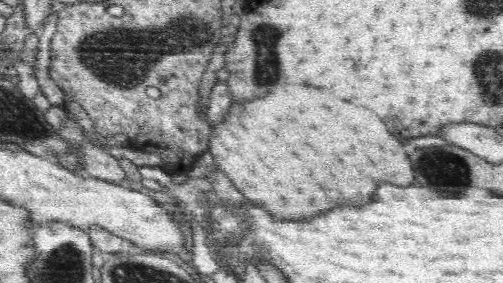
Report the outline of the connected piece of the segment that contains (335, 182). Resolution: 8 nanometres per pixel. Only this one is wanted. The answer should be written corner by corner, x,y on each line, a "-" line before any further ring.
312,87
276,89
276,93
268,93
258,101
246,101
246,105
232,105
226,117
228,119
216,122
211,127
206,150
214,157
219,170
246,195
246,200
250,200
252,204
258,203
256,205
258,208
262,207
270,211
278,220
300,219
304,215
316,215
324,209
332,209
338,205
350,205
350,203
364,205
368,201
362,201
362,197
368,197
374,191
374,187
382,181
404,185
404,187
417,185
412,183
412,179
408,179
412,171
406,159
412,158
404,155
404,147
396,137
392,137
386,131
384,123
376,115
372,115
370,109
342,101
332,93
326,93
324,89
312,89

